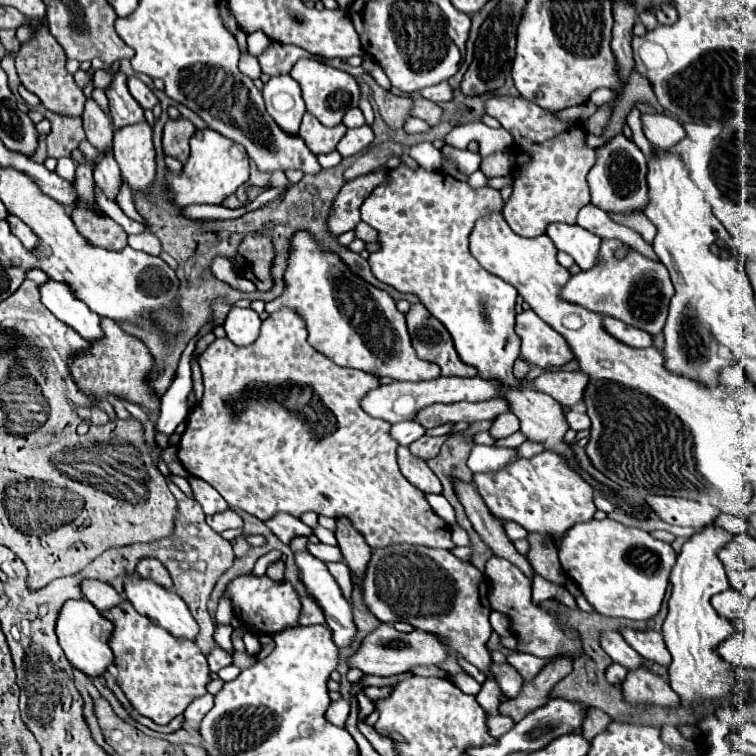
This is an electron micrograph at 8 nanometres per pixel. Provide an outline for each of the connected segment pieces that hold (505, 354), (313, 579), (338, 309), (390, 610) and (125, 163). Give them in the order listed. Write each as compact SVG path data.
M402 164L390 172L390 182L376 186L360 206L362 220L378 230L382 244L380 252L368 258L370 268L378 280L400 292L420 296L430 314L448 328L456 352L466 364L476 366L482 376L508 384L504 398L512 404L512 412L520 418L520 432L526 434L528 440L540 442L546 450L560 454L594 490L606 498L614 498L614 488L594 480L582 470L572 452L572 444L564 442L568 422L562 406L548 394L516 388L512 364L520 356L520 336L514 332L518 290L498 276L488 274L488 270L482 270L468 248L474 222L484 214L502 214L502 208L504 200L500 190L472 190L466 182L450 174L428 172L424 168L412 170Z
M296 552L296 564L308 592L312 592L312 596L320 600L320 606L324 606L326 624L328 628L332 628L334 644L338 648L346 648L356 636L352 606L342 596L336 580L332 578L324 562L320 562L308 552Z
M298 230L294 236L288 240L290 244L290 254L288 254L288 266L284 272L284 292L266 304L266 312L276 312L282 306L294 310L296 314L302 314L302 320L308 326L308 342L312 348L328 356L334 364L338 366L350 366L358 368L364 372L372 372L376 376L390 376L394 380L432 380L440 376L440 368L432 362L426 362L416 356L412 348L410 334L406 330L406 314L402 314L396 308L394 298L364 278L356 276L344 260L332 252L332 250L322 250L322 246L312 238L308 230Z
M390 544L384 550L374 550L364 576L362 592L364 602L372 614L382 622L408 622L424 632L436 632L444 636L452 650L484 672L486 682L478 692L476 700L486 704L490 718L500 718L496 706L500 704L502 690L498 680L492 676L492 656L486 648L486 640L492 634L490 626L490 604L488 604L488 584L484 574L470 562L456 558L450 550L434 550L426 546L412 544Z
M148 122L114 132L114 158L126 184L134 192L146 192L156 176L156 150Z

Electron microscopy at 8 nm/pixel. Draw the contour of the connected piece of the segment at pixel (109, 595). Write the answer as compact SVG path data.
M86 580L84 582L84 596L98 610L110 610L110 608L114 608L114 606L124 602L124 598L110 584L96 582L96 580Z

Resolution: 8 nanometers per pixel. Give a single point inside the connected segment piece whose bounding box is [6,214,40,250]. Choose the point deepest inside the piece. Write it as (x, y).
(27, 237)

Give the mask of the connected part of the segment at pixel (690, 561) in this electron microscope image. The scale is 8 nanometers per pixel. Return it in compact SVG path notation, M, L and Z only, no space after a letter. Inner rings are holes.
M708 524L688 538L670 574L672 596L668 602L668 616L662 626L662 636L666 648L672 654L672 664L668 666L668 682L670 688L680 696L686 710L694 710L700 702L706 700L726 700L740 694L742 690L746 692L746 686L742 686L736 678L734 666L716 652L716 648L742 626L742 620L720 616L710 602L714 594L730 586L726 566L718 558L718 550L722 550L732 538L734 534L728 530L716 524Z

